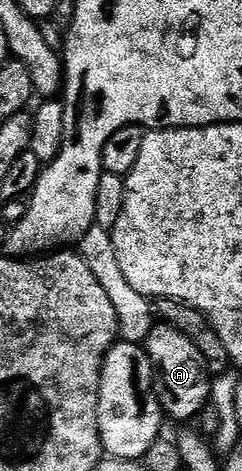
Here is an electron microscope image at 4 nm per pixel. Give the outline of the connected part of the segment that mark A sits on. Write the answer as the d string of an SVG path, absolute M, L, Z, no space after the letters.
M162 320L151 329L144 349L154 369L154 391L158 393L158 403L162 406L163 415L167 419L175 418L178 422L186 422L189 418L197 419L211 401L212 375L208 372L204 356L200 356L196 344L192 344L192 340L184 336L184 332L176 332L169 321Z

